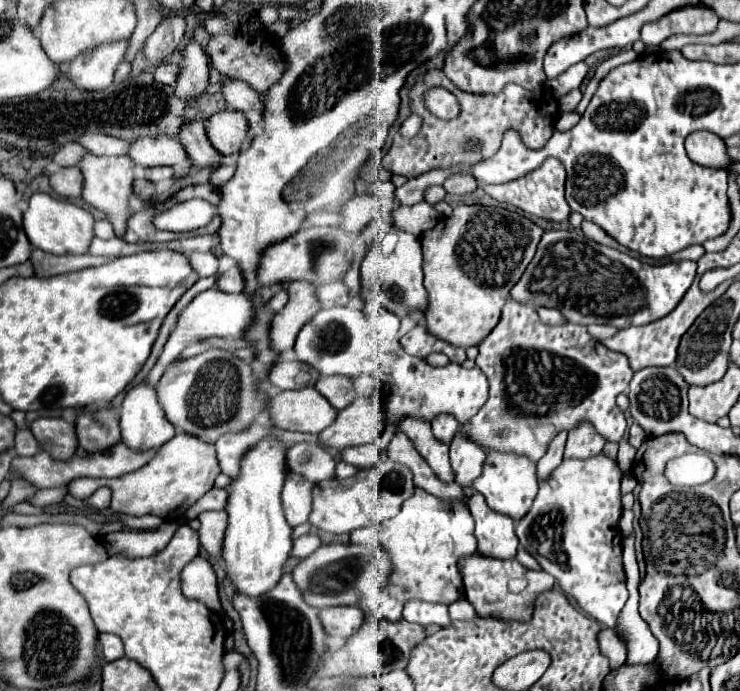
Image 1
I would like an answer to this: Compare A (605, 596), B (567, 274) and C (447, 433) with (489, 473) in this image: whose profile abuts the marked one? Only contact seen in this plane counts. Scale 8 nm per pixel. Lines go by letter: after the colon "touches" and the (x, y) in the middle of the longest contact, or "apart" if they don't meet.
A: touches (531, 504)
B: apart
C: apart

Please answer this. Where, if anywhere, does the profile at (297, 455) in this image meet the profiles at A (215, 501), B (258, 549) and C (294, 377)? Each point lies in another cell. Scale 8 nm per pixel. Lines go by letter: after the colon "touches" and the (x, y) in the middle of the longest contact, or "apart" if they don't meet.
A: apart
B: touches (285, 461)
C: apart

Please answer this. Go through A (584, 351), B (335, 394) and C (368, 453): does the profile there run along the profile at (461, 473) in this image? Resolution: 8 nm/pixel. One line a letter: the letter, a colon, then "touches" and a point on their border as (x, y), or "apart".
A: touches (473, 441)
B: apart
C: apart

